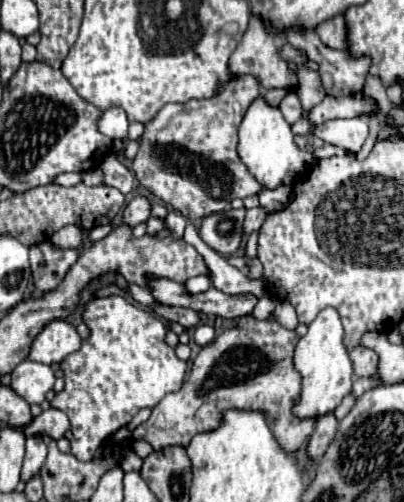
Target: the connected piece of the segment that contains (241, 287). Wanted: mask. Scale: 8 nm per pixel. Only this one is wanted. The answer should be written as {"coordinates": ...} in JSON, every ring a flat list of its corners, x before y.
{"coordinates":[[187,227,183,239,193,245,207,261,209,265,209,271,211,271,211,279,213,279,213,287,223,291,223,293,229,293,229,295,239,295,239,293,253,293,255,297,263,297,267,293,267,287,261,279,249,279,247,271,241,271,241,269,235,269,231,267,225,257,217,255,211,247,207,247,199,233,195,231,195,227]]}

